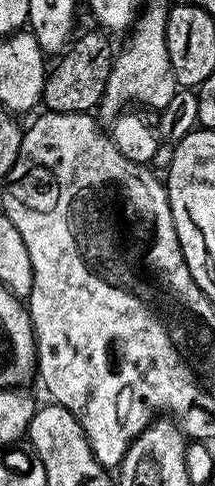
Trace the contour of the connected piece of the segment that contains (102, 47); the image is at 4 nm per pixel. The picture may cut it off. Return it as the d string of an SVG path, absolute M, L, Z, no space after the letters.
M81 31L69 43L63 55L57 59L61 60L53 68L51 65L44 82L42 101L43 107L47 111L58 114L82 114L99 109L100 101L104 99L106 82L110 82L114 47L112 48L111 42L107 40L109 37L103 31L95 31L84 33Z

